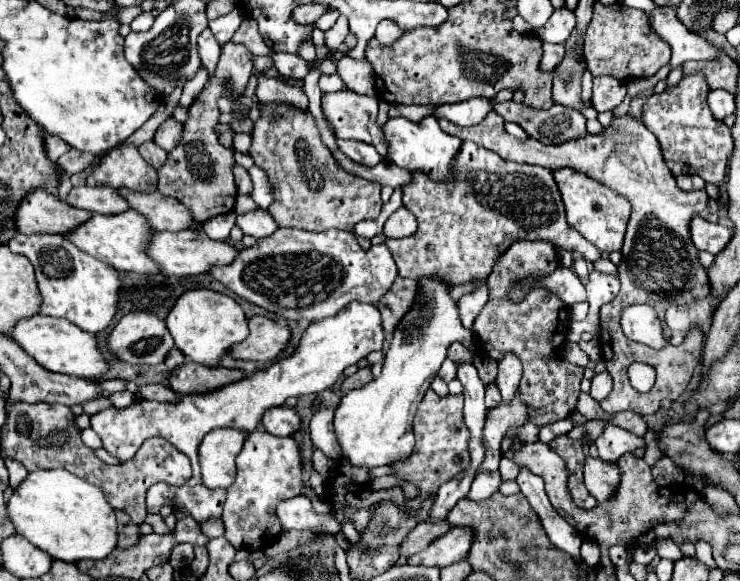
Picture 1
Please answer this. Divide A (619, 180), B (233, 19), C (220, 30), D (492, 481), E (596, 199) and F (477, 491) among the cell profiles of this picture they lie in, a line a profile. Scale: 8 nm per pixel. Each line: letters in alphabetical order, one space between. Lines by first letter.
A
B C
D F
E

